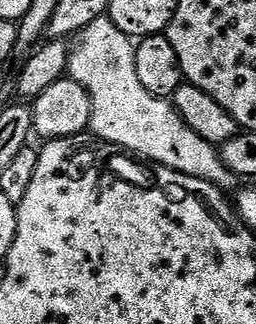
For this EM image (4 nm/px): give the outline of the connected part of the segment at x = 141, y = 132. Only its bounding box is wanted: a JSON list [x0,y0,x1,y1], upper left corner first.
[67,18,239,190]

